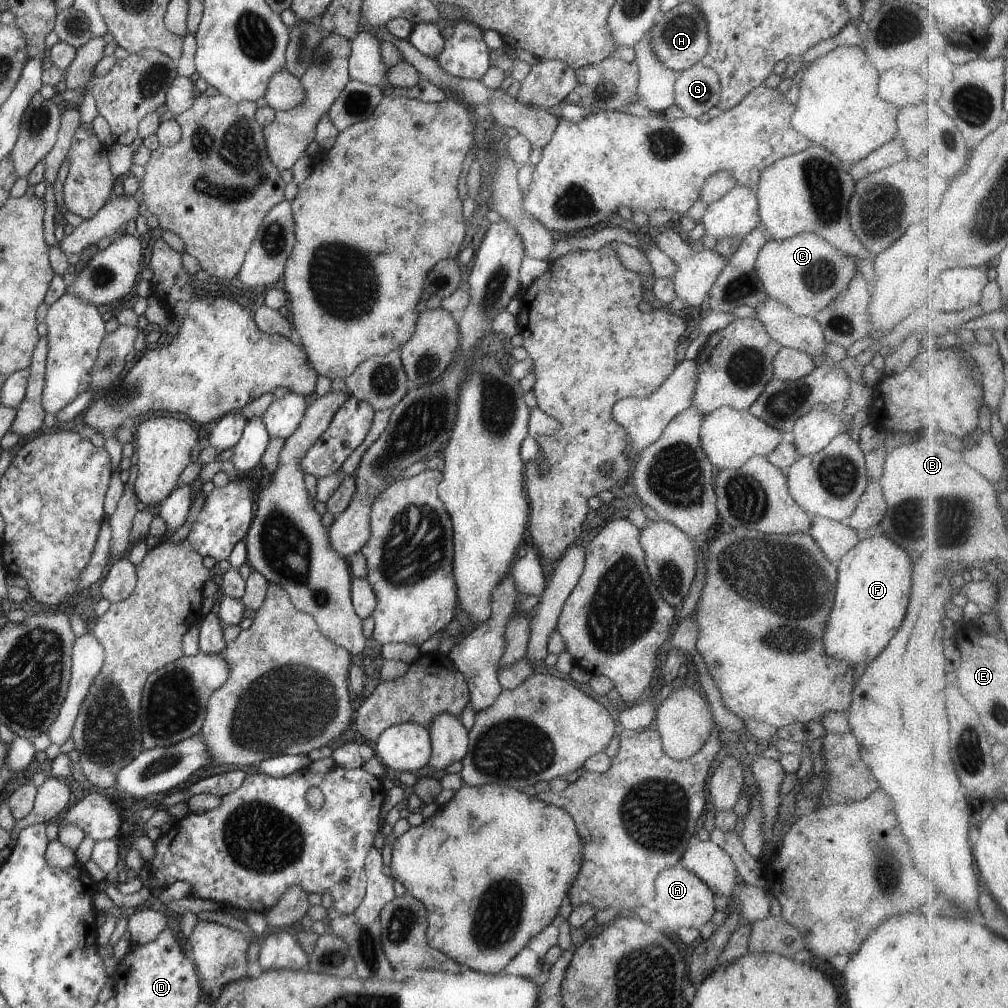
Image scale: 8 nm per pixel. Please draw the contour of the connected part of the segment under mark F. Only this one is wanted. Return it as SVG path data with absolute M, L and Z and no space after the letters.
M873 530L867 538L857 541L840 560L835 563L836 583L834 601L827 619L827 630L823 634L823 646L826 655L847 661L850 665L870 663L887 642L893 638L906 613L910 597L912 564L914 557L900 546L891 542L883 533Z

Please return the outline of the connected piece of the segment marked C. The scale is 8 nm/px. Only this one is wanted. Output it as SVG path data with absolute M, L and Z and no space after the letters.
M799 233L780 241L767 238L765 244L757 251L754 269L767 298L784 304L793 314L813 318L814 314L827 306L840 290L847 288L848 282L855 274L856 266L851 256L837 250L819 235Z

